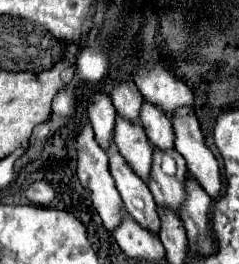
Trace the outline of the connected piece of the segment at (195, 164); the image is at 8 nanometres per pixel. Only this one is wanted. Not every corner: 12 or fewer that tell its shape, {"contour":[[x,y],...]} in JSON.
{"contour":[[196,116],[172,118],[176,150],[210,198],[220,198],[220,164],[208,150]]}

